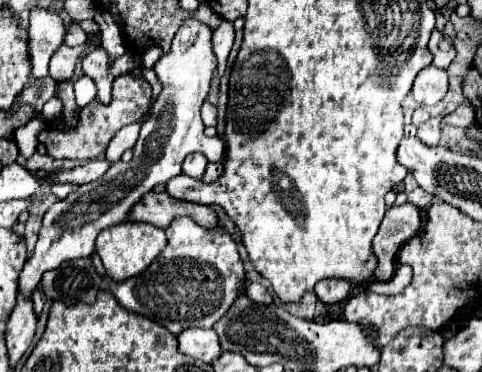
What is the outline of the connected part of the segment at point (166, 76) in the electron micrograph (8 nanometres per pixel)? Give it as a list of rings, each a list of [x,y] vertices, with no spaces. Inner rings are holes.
[[[186,20],[176,32],[170,52],[156,62],[154,70],[164,88],[154,102],[152,118],[144,122],[140,130],[140,138],[134,146],[134,158],[128,164],[112,166],[112,170],[108,170],[108,174],[96,182],[76,186],[64,200],[56,200],[46,210],[34,254],[20,272],[18,286],[24,290],[24,294],[32,294],[46,270],[58,268],[66,260],[88,258],[94,252],[96,236],[104,228],[126,222],[128,214],[144,194],[152,192],[156,184],[164,184],[168,178],[180,174],[182,162],[188,154],[202,152],[210,162],[222,162],[226,158],[226,144],[220,138],[208,138],[200,118],[200,106],[206,100],[210,78],[216,70],[212,32],[208,32],[208,26],[196,20]]]

